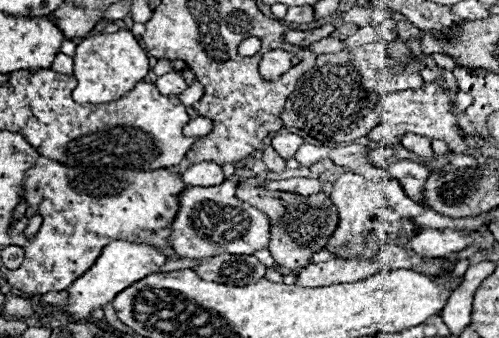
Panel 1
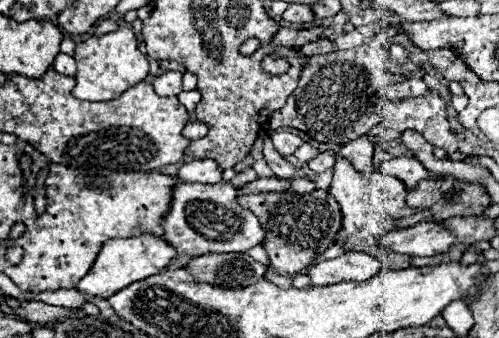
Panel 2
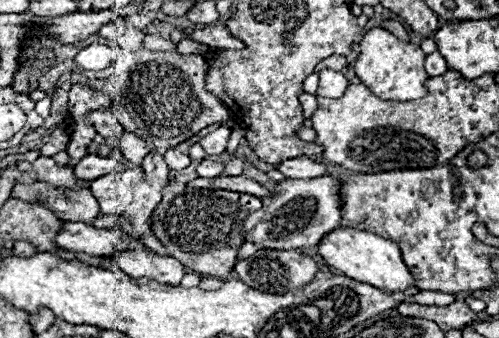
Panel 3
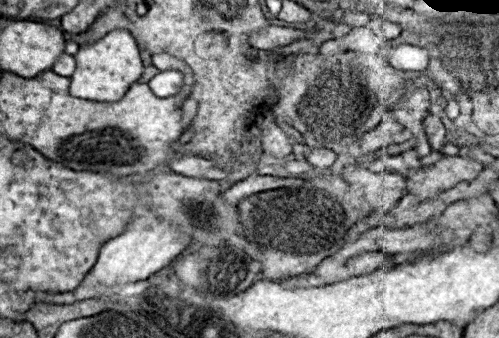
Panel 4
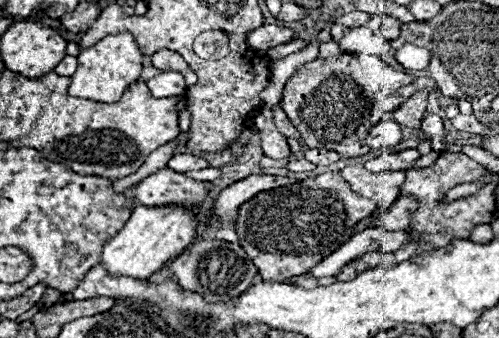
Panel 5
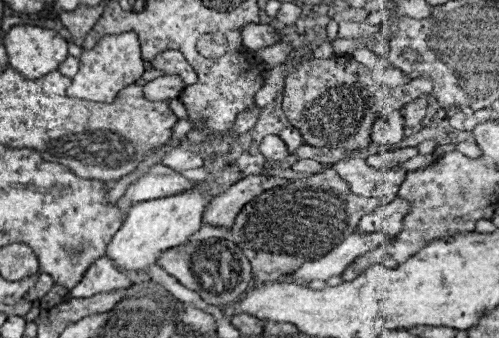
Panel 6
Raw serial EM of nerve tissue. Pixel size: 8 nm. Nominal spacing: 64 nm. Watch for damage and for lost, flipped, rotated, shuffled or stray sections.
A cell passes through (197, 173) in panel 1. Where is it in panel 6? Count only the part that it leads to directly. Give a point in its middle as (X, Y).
(178, 159)

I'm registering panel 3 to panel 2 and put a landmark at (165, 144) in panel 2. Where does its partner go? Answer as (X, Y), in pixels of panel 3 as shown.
(333, 144)

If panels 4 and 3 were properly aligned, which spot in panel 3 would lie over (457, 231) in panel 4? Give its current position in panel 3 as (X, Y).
(41, 231)

